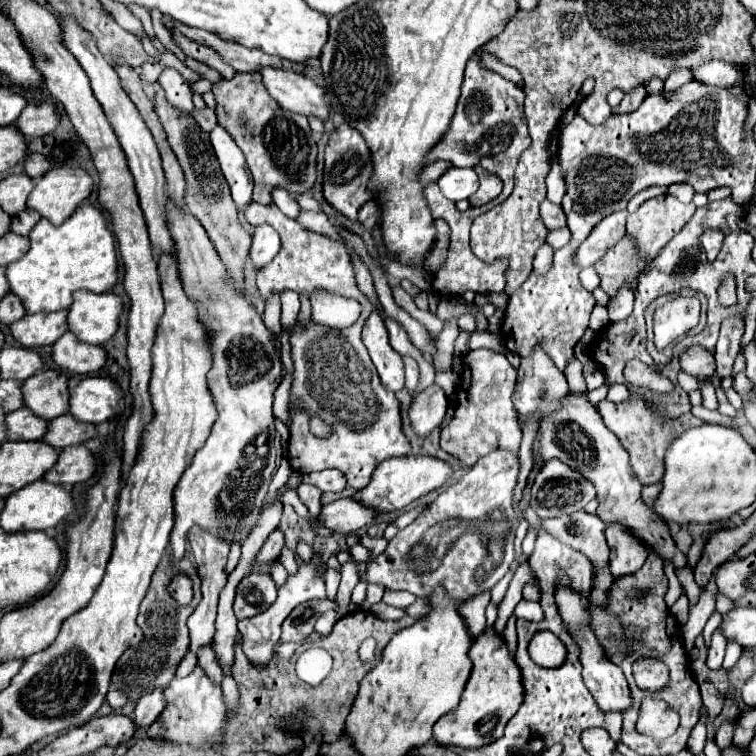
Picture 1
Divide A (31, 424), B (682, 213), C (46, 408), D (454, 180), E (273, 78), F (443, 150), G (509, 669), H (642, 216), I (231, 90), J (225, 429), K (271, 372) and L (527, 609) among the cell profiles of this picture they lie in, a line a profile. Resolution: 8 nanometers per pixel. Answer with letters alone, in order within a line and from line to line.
A
B H
C
D
E
F
G
I
J K
L

